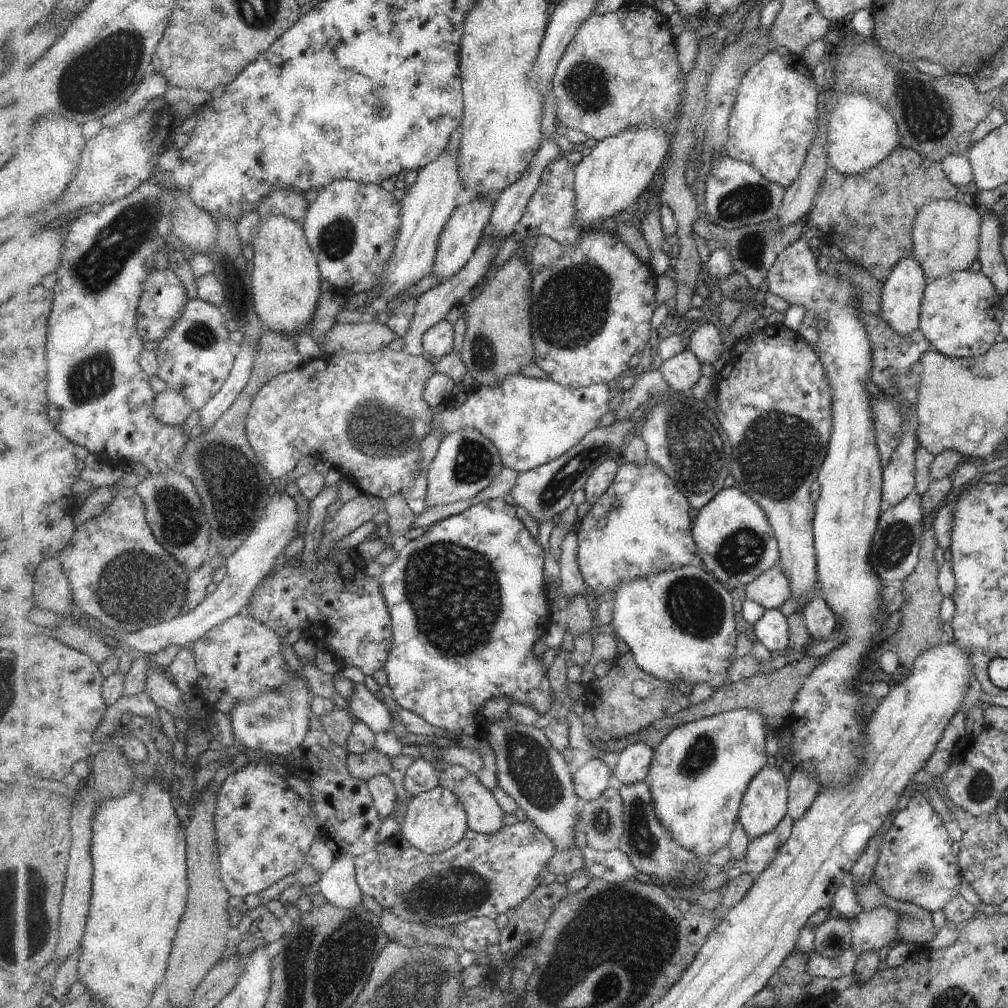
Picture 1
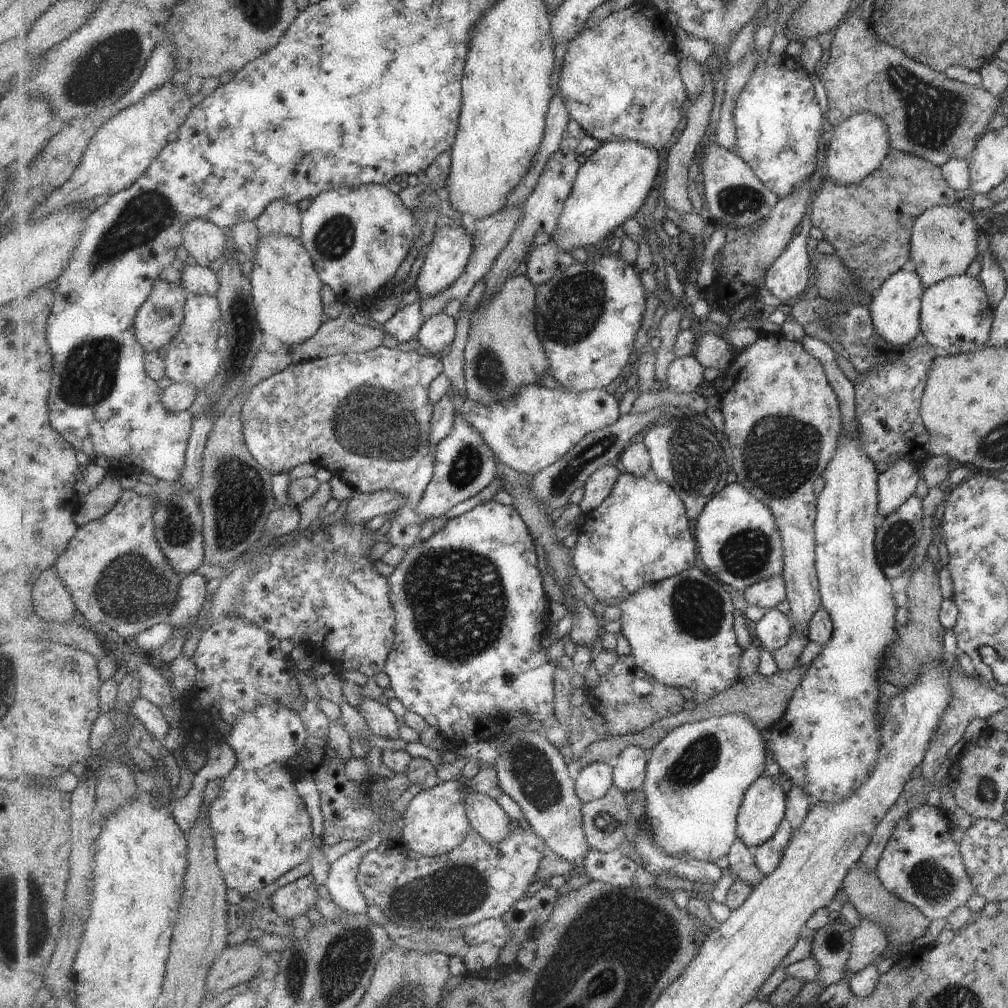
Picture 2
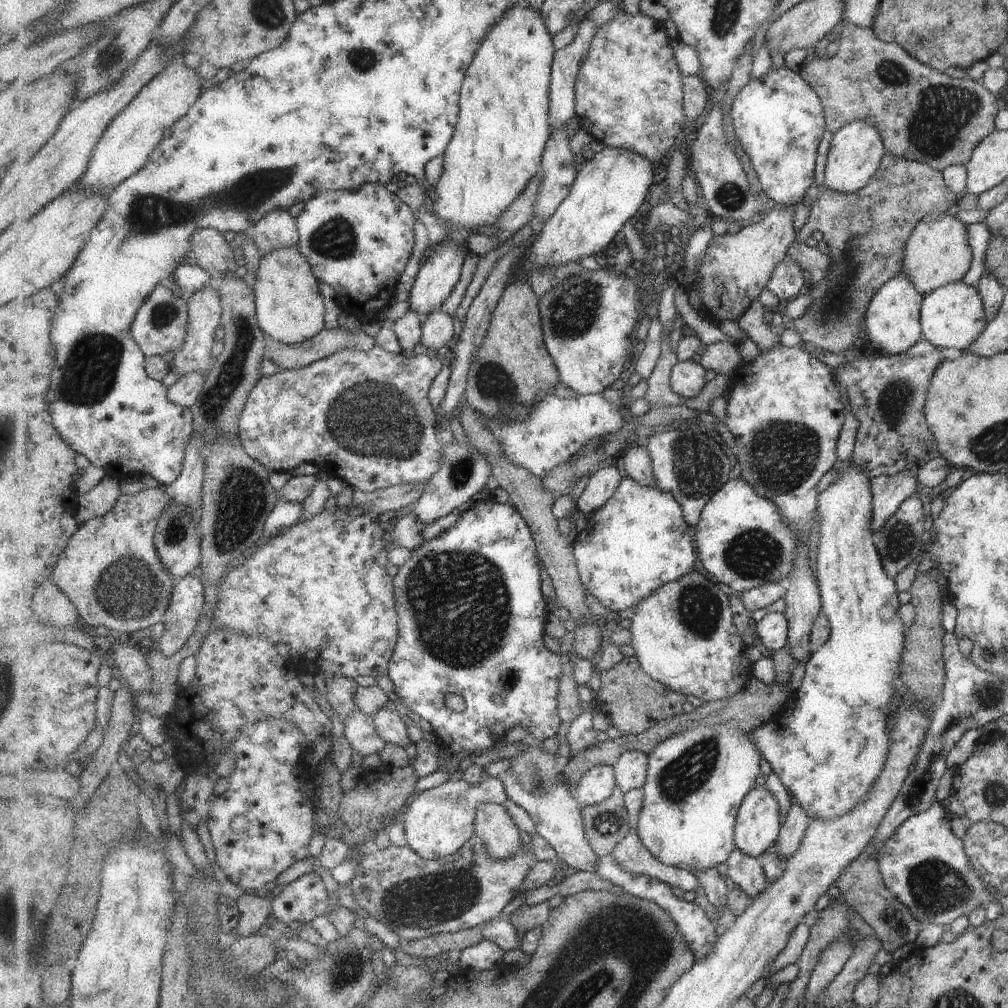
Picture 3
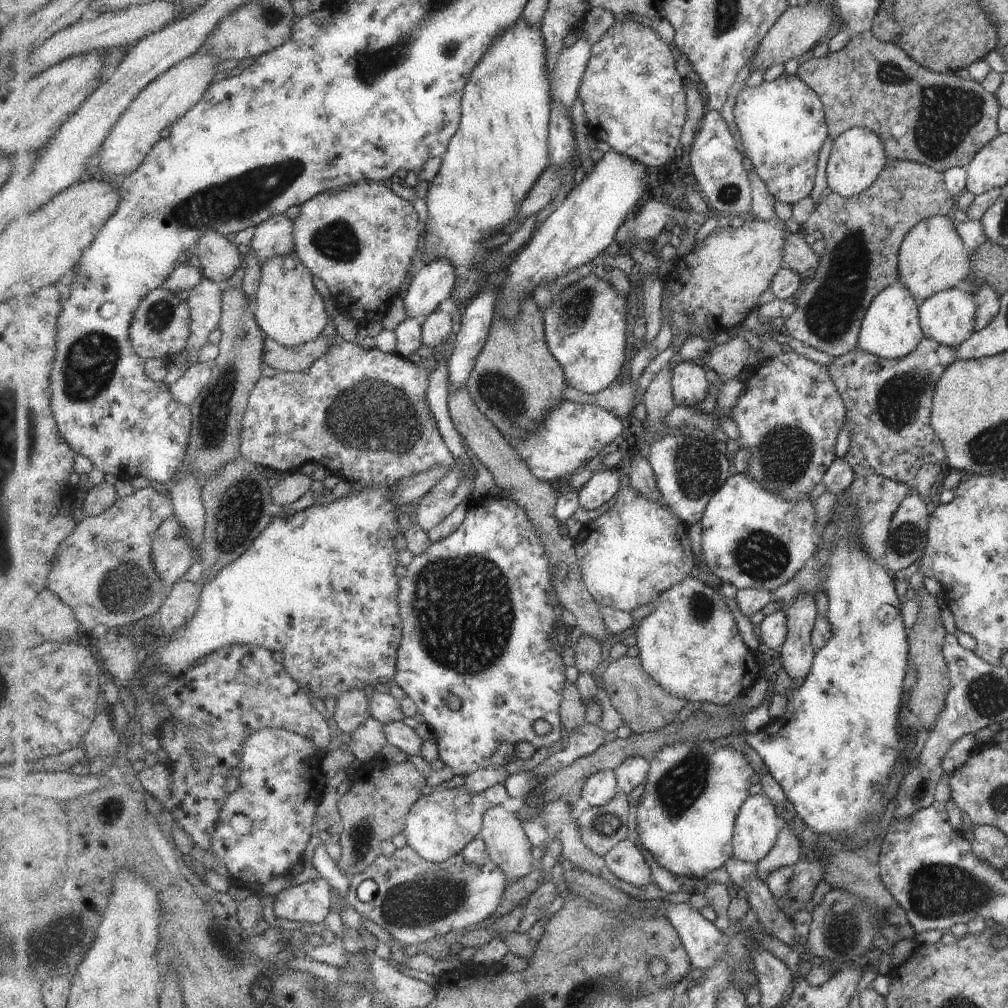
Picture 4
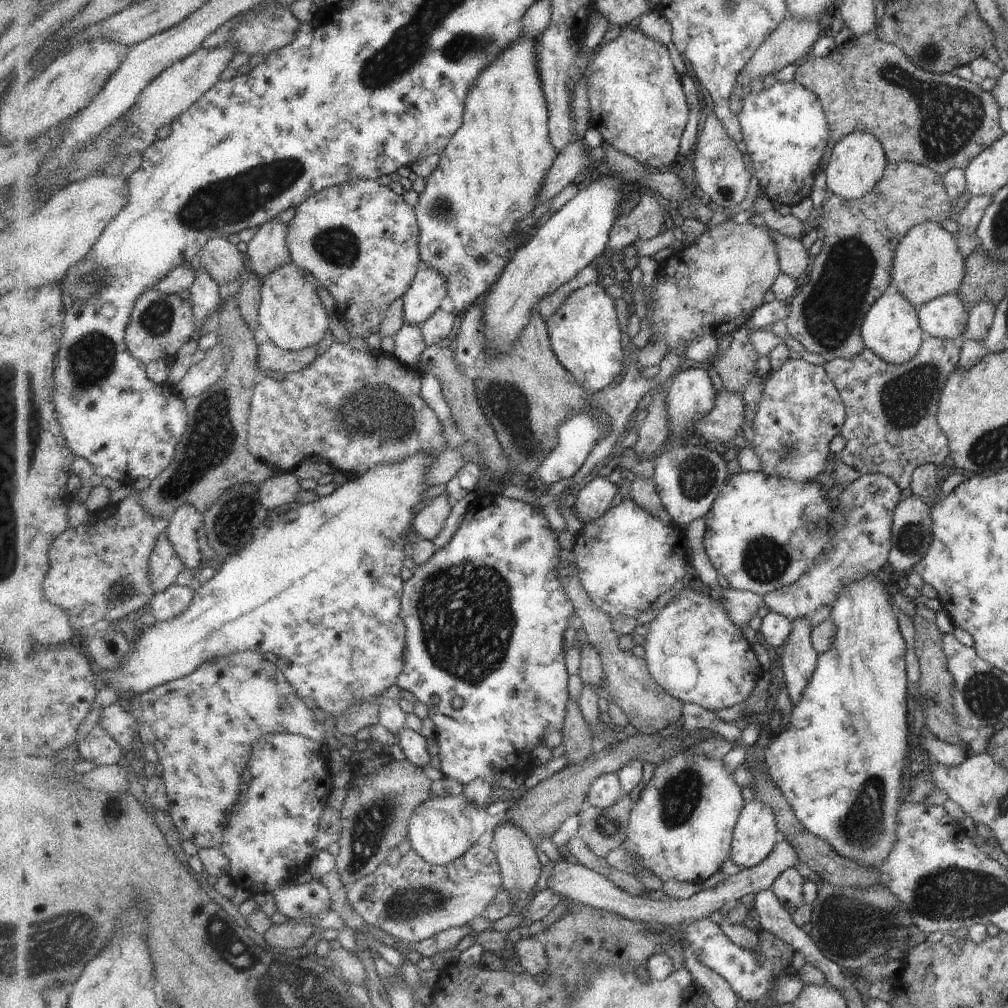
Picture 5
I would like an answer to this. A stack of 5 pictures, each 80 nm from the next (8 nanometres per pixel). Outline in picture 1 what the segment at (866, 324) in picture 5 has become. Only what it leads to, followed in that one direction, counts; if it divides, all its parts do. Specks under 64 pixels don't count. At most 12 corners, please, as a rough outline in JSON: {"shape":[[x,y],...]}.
{"shape":[[915,256],[882,283],[879,318],[897,336],[918,328],[927,280]]}

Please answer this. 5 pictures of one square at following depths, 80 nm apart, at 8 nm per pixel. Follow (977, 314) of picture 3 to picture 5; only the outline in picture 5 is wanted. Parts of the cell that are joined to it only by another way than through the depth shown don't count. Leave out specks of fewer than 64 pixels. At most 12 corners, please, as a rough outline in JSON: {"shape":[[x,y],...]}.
{"shape":[[955,294],[915,308],[919,328],[953,340],[968,311]]}

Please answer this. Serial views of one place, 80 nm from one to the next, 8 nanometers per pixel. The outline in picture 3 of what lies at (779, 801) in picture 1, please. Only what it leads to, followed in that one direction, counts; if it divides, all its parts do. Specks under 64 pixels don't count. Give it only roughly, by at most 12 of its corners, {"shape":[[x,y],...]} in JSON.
{"shape":[[753,789],[742,802],[736,848],[758,859],[782,831],[777,798]]}

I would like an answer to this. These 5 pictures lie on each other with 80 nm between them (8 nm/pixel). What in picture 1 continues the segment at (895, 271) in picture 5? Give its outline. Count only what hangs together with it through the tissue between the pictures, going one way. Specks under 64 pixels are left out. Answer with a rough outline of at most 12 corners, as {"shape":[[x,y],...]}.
{"shape":[[969,199],[933,200],[912,223],[927,281],[976,264],[979,215]]}

